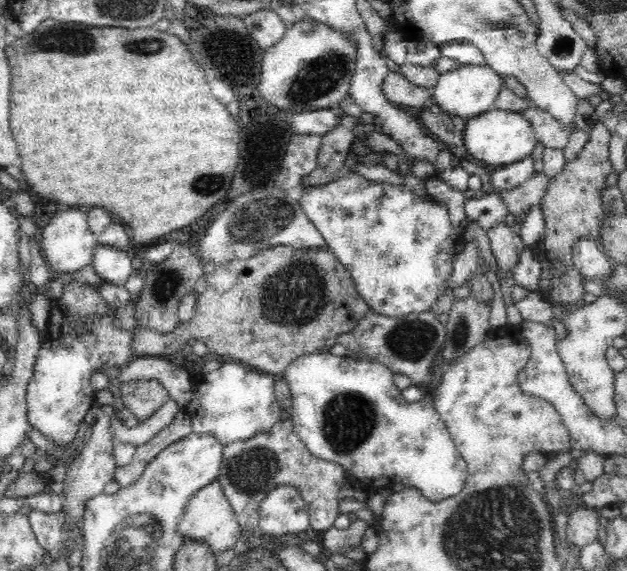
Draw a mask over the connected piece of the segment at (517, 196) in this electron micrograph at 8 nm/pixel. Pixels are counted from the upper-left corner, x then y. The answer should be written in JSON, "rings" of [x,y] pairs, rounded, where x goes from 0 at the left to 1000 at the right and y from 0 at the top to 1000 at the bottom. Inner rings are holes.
{"rings":[[[866,301],[853,303],[845,313],[820,327],[820,331],[797,333],[801,354],[807,357],[809,373],[817,373],[829,387],[848,359],[858,359],[871,338],[877,312]]]}

